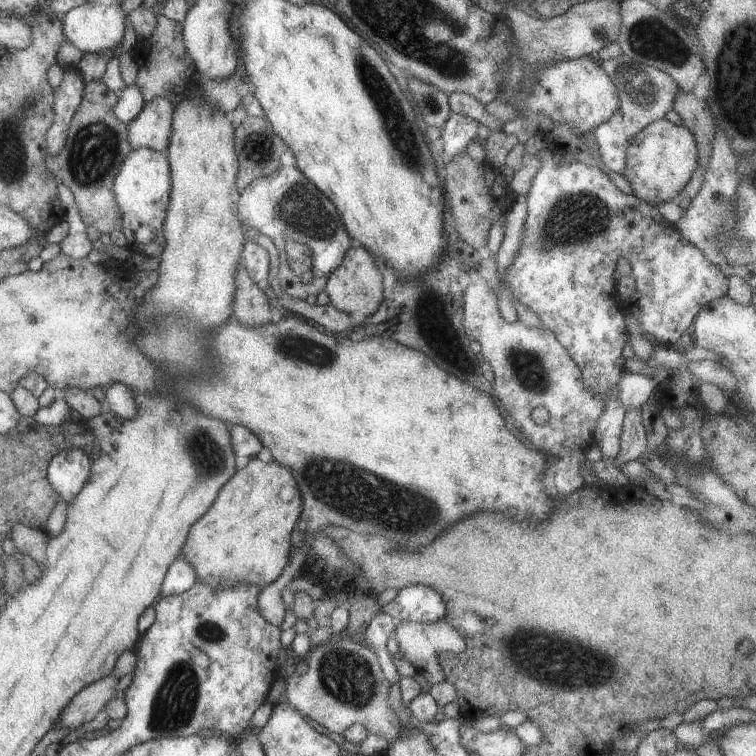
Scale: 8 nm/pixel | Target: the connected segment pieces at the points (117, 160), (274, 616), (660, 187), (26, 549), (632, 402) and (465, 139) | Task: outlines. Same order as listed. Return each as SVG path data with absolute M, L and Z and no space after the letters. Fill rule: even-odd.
M101 79L84 85L83 100L79 102L70 120L63 148L55 156L46 154L45 166L57 183L67 186L71 192L83 224L93 226L99 233L110 235L113 231L120 231L122 227L112 190L113 178L132 148L128 141L127 125L113 112L118 92L109 90Z
M281 574L281 578L277 578L271 584L261 587L259 596L257 596L257 610L269 624L279 627L283 621L285 614L285 606L281 598L281 590L285 591L288 587L289 574Z
M663 118L645 125L638 134L629 138L621 176L629 184L635 198L657 206L663 202L677 202L680 191L696 167L697 146L691 131L683 124L673 124Z
M13 524L10 539L15 545L18 555L29 556L41 566L45 566L45 550L47 550L49 539L49 534L45 530L32 529L22 524Z
M623 370L619 382L617 382L617 400L623 406L623 410L630 408L639 408L643 402L653 396L653 390L657 382L647 376L629 372L626 374Z
M450 113L440 133L442 160L445 163L455 154L465 152L467 144L477 139L475 132L478 126L477 122L467 118L467 116Z

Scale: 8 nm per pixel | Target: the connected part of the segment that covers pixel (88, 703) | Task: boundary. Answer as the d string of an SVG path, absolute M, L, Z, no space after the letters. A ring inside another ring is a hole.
M107 675L84 686L71 697L67 706L61 710L57 724L53 724L53 729L68 728L73 731L82 724L93 720L95 714L104 708L104 703L117 694L117 680L117 678Z

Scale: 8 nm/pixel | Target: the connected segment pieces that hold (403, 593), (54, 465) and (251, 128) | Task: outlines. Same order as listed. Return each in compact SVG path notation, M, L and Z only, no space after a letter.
M409 585L398 589L395 598L380 611L396 622L428 623L444 618L446 606L442 595L425 585Z
M79 448L64 450L50 458L47 480L65 504L69 504L85 484L89 476L90 459Z
M246 116L234 128L234 149L238 162L235 184L238 190L241 191L254 178L274 173L280 167L279 156L286 147L264 116Z

